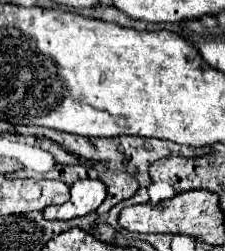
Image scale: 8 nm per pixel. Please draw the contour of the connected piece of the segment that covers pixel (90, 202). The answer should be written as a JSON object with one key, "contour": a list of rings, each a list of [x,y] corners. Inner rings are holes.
{"contour":[[[81,179],[71,185],[71,199],[63,205],[51,205],[43,209],[47,219],[75,219],[95,211],[107,195],[107,189],[97,179]]]}

